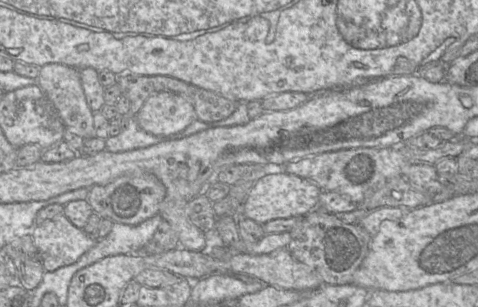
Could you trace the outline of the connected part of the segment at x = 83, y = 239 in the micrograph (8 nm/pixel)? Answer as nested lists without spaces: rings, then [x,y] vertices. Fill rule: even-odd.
[[[64,213],[35,225],[31,231],[31,236],[41,257],[43,268],[49,272],[75,263],[99,241],[86,234],[83,229],[74,226]]]

